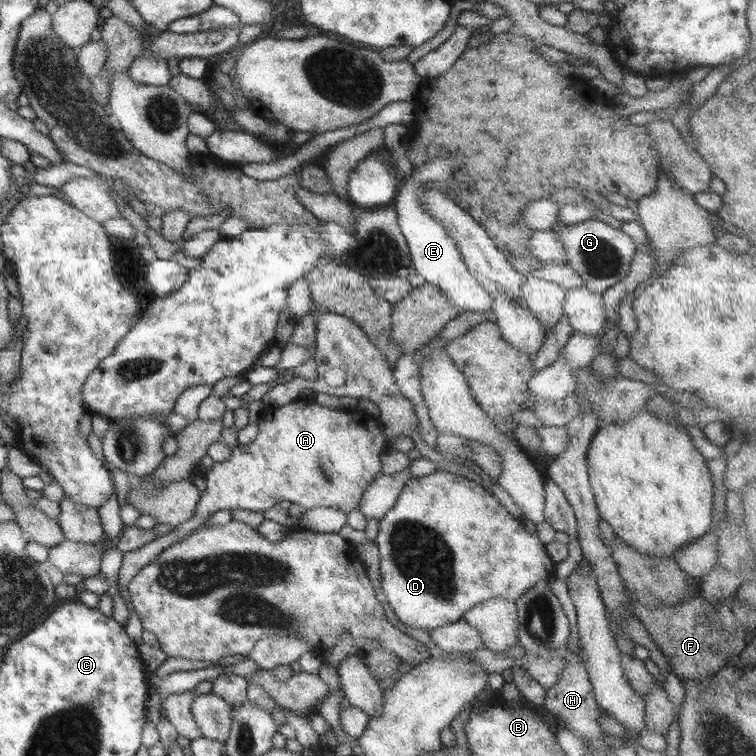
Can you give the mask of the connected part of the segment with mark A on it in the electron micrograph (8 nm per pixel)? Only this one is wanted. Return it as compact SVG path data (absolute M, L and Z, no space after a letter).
M313 398L293 401L285 406L274 408L268 416L258 422L258 436L253 442L239 444L231 452L228 460L215 462L206 475L206 491L201 494L198 507L192 518L179 524L168 535L158 537L136 550L123 556L123 563L118 571L118 580L127 587L141 568L152 564L152 561L166 548L184 540L190 533L205 524L208 517L220 510L246 510L264 512L276 507L278 503L288 501L298 504L305 511L311 508L337 508L342 512L352 512L360 507L360 501L366 489L374 480L383 474L381 458L387 440L381 432L381 422L362 410L337 411L336 408L326 408L314 402Z

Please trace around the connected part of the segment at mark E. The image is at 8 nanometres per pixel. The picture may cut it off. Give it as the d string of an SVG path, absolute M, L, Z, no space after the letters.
M408 180L406 184L399 188L398 195L396 196L395 207L397 210L399 227L402 234L405 236L407 245L409 246L410 256L418 275L423 277L426 283L434 286L436 292L442 292L447 296L449 301L452 301L456 306L461 308L461 313L468 312L484 312L490 311L493 305L493 298L488 294L488 291L470 274L464 259L461 257L459 248L456 246L456 241L448 236L447 230L437 220L434 220L429 214L421 207L417 201L417 187L418 182Z

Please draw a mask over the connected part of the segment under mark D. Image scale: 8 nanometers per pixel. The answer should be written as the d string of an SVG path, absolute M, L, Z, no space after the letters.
M438 470L428 476L409 477L404 490L398 496L396 505L379 520L379 533L375 538L375 543L379 548L379 570L386 601L404 624L414 629L422 629L423 631L434 630L434 628L440 628L440 626L446 626L454 621L459 621L463 618L463 614L468 612L473 606L492 598L507 598L515 602L526 591L538 584L539 580L554 577L555 574L555 563L548 556L545 545L538 537L534 537L529 531L526 531L524 525L510 512L506 511L506 508L500 504L490 490L469 480L468 477L462 477L448 471Z

